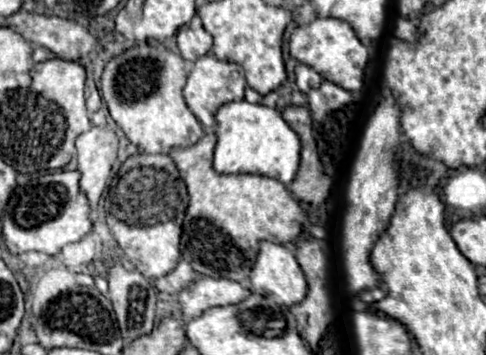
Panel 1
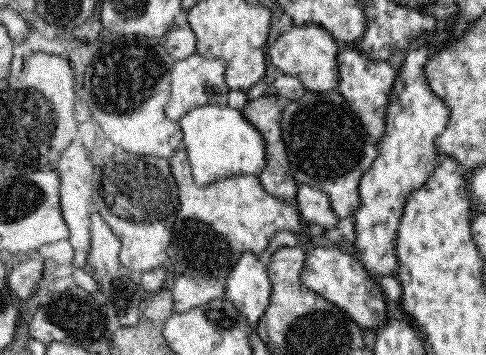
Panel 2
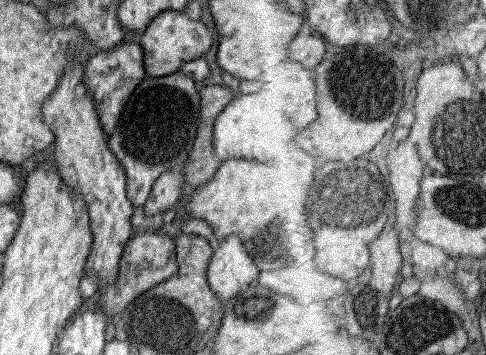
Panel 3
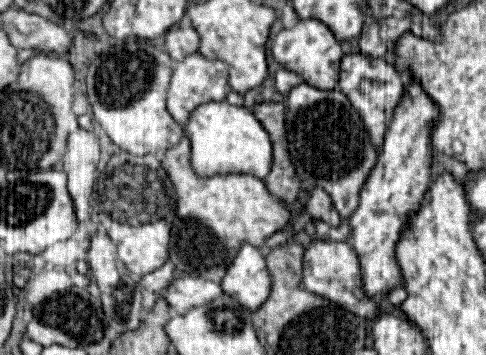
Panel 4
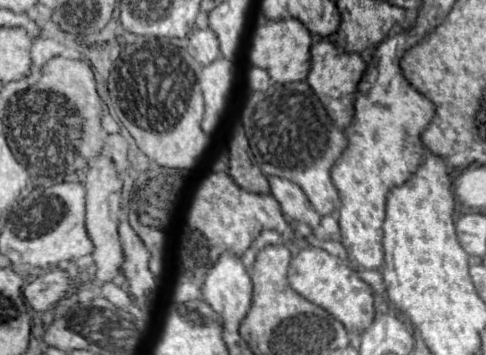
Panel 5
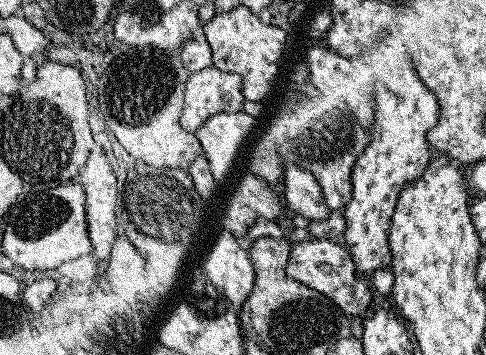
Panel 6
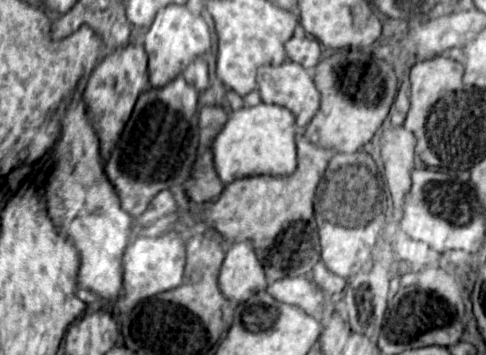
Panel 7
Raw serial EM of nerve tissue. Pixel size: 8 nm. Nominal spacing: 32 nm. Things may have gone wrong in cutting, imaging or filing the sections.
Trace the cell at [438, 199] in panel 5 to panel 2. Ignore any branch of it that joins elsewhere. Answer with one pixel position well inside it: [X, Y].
[441, 271]

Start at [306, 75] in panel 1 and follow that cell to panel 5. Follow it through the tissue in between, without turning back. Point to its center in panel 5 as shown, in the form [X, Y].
[257, 79]

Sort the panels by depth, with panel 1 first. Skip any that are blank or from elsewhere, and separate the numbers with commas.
1, 7, 4, 3, 6, 2, 5

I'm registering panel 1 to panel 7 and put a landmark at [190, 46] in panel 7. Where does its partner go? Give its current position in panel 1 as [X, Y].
[312, 57]

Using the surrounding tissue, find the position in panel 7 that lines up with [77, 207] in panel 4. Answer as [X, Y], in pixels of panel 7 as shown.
[403, 206]

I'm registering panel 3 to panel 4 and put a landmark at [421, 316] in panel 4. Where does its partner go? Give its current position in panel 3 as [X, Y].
[62, 313]

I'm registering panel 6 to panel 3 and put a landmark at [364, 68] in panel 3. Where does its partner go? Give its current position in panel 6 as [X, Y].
[139, 71]

